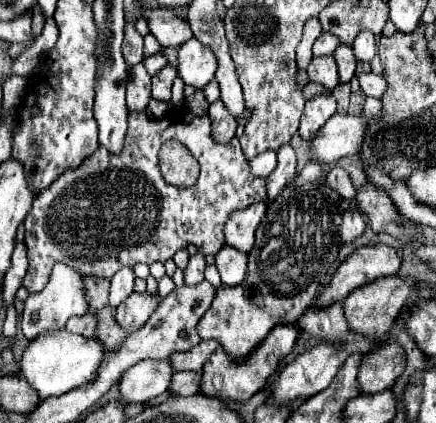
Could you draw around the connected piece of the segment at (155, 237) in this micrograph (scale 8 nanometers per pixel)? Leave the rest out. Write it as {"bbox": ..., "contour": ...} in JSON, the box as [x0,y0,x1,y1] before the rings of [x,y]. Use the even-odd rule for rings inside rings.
{"bbox":[23,109,267,293],"contour":[[[173,109],[163,119],[153,121],[145,113],[129,113],[129,129],[121,153],[111,153],[105,147],[99,147],[77,169],[65,171],[49,187],[37,193],[35,203],[27,219],[23,221],[29,259],[29,271],[23,279],[23,285],[31,293],[41,291],[51,275],[51,267],[55,261],[71,263],[71,267],[75,267],[83,277],[95,275],[111,279],[121,267],[135,267],[139,263],[151,265],[155,261],[165,263],[179,249],[185,249],[187,243],[193,243],[205,255],[215,255],[225,245],[223,227],[229,215],[257,201],[267,201],[263,177],[251,175],[247,159],[239,145],[239,137],[233,137],[225,145],[213,141],[211,121],[207,115],[197,117],[187,109]],[[169,139],[183,143],[201,165],[199,179],[191,189],[173,189],[163,181],[159,173],[157,153],[159,147]]]}

